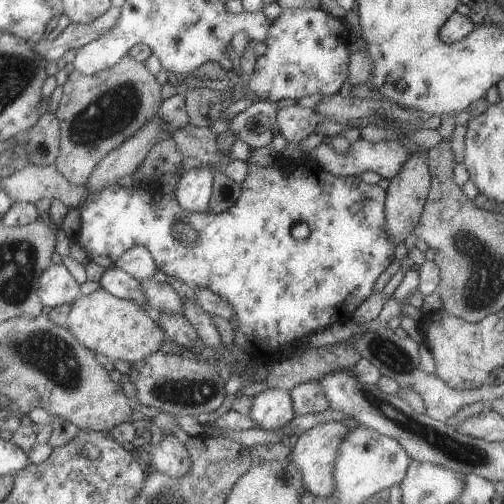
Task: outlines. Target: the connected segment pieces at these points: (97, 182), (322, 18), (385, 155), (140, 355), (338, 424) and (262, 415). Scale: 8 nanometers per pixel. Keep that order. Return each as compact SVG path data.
M160 112L149 123L142 125L130 138L120 146L113 148L91 172L86 187L98 192L109 184L116 184L120 178L132 175L138 165L151 154L153 146L164 139L172 138L166 121Z
M320 6L319 8L312 8L312 9L301 9L301 8L283 8L282 13L278 18L271 21L270 29L268 31L268 36L264 43L266 43L267 49L264 55L258 57L255 65L255 71L252 74L250 81L248 82L248 92L246 93L245 97L249 96L250 94L256 95L256 100L264 100L268 99L274 101L275 103L282 98L288 98L293 96L295 99L300 99L304 96L312 96L312 94L322 94L322 95L333 95L339 92L342 84L348 80L349 76L349 54L351 53L348 50L348 44L352 38L352 31L347 26L344 18L334 17L326 10L323 10Z
M363 138L350 145L347 153L338 154L331 144L322 143L313 148L309 153L311 161L333 175L360 175L366 170L373 170L380 174L381 178L391 179L398 174L399 168L408 160L410 154L399 140L383 140L371 143Z
M102 288L88 295L80 295L72 302L66 327L88 350L94 354L95 352L104 354L112 362L127 360L132 364L144 360L158 351L167 339L153 313L133 300L111 295Z
M326 421L310 427L298 437L290 454L293 463L302 471L305 488L308 492L319 497L333 494L335 489L334 467L338 449L351 430L341 421Z
M267 388L253 397L249 416L258 427L273 431L288 425L296 414L288 391Z

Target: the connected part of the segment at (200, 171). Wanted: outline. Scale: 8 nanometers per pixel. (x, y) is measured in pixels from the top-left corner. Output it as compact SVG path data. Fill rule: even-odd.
M208 167L187 168L173 192L178 204L190 212L208 212L214 177Z

